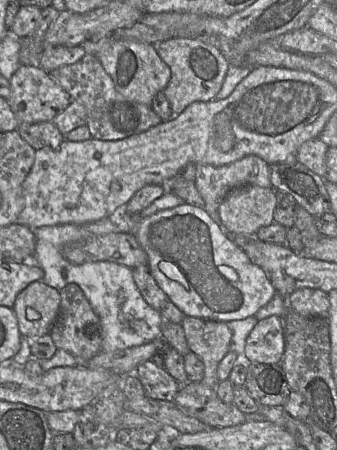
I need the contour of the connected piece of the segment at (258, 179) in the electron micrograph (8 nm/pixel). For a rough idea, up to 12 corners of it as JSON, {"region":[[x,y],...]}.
{"region":[[248,155],[224,166],[197,164],[205,210],[243,185],[270,187],[269,165]]}

